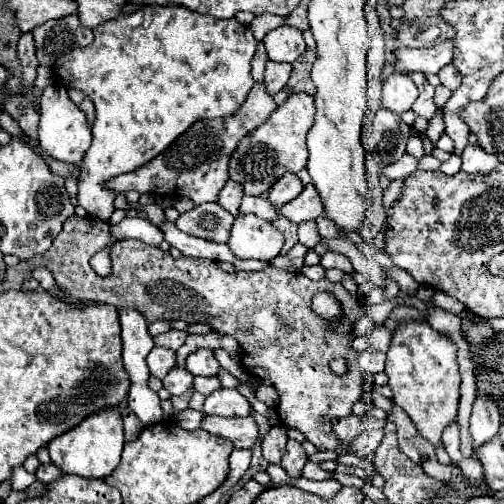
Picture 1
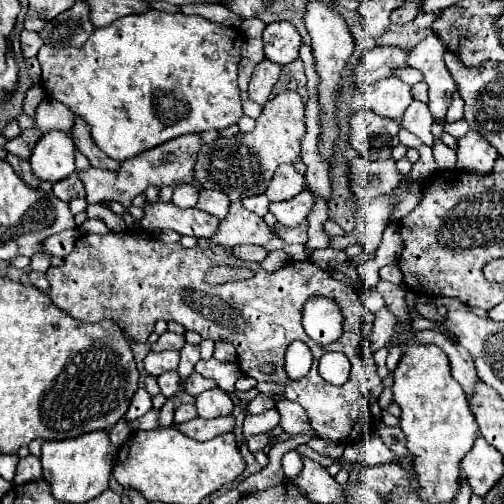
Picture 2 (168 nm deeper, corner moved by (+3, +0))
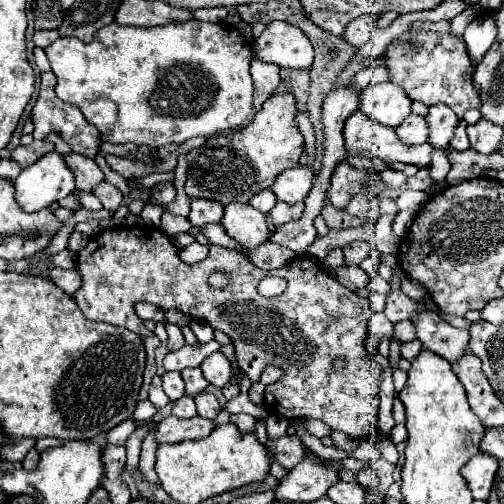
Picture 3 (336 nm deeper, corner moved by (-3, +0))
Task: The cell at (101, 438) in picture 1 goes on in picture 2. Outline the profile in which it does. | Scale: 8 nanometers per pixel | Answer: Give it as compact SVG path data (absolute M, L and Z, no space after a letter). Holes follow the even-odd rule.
M92 431L76 439L44 441L42 443L42 469L44 479L50 483L52 493L64 503L86 503L108 489L112 465L118 449L110 443L108 431Z

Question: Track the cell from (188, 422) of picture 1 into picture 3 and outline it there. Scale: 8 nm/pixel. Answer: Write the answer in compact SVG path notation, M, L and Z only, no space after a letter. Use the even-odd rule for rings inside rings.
M184 395L184 397L180 397L178 401L174 401L172 415L174 415L174 417L178 417L178 419L190 419L190 417L198 415L198 413L196 413L196 403L194 403L194 397Z

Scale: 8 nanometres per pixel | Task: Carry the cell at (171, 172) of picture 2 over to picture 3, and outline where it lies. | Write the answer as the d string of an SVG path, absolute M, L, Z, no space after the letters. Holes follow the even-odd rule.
M66 153L64 161L68 163L68 169L72 169L78 189L90 193L98 183L104 181L104 173L94 163L94 159L84 157L84 155L76 155L76 153Z

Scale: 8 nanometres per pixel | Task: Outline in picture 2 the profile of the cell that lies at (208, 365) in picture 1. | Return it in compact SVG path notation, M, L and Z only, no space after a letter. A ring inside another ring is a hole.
M200 359L194 367L202 377L210 377L218 383L220 389L224 389L226 393L234 391L234 383L238 381L238 377L242 375L240 367L236 363L220 363L216 359Z

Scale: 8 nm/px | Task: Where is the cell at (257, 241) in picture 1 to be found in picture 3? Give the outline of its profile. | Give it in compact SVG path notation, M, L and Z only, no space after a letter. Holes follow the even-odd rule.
M230 203L224 207L224 217L220 221L230 237L234 237L244 247L258 247L268 239L266 215L256 211L250 203Z

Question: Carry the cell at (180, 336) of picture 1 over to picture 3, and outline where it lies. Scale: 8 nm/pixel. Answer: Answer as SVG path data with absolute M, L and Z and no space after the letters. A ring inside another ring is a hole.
M166 323L166 333L168 333L168 351L178 351L178 349L182 349L186 345L184 335L182 335L178 325Z

